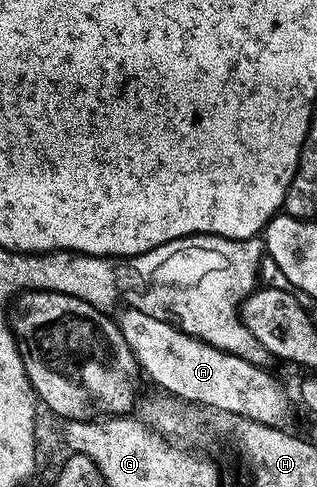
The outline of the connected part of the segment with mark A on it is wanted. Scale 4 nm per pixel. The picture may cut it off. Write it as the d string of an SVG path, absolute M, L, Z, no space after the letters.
M124 307L123 313L117 316L117 323L125 342L133 350L142 373L147 375L161 388L166 395L180 400L186 400L189 404L197 404L200 407L209 407L218 412L233 413L249 418L251 421L259 421L263 425L282 427L286 425L291 406L284 388L278 380L271 377L264 367L243 359L239 355L232 354L212 344L199 340L187 332L176 328L167 320L153 318L136 308Z

